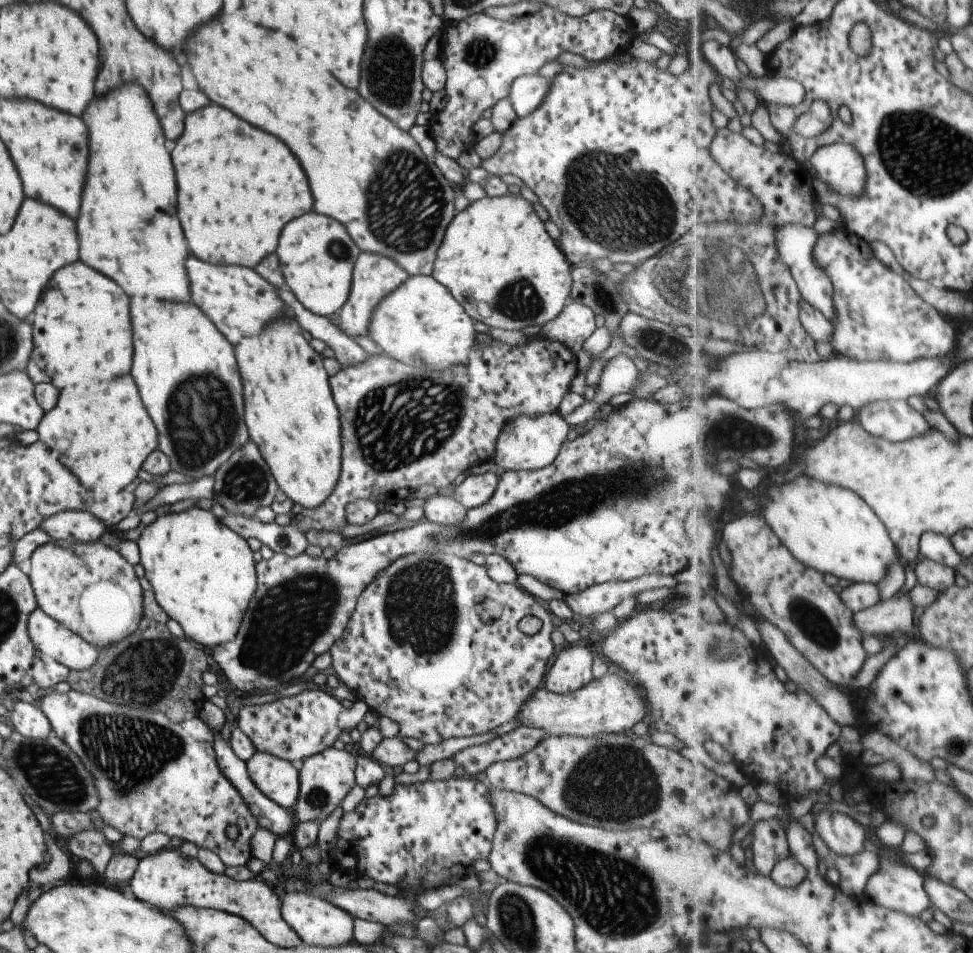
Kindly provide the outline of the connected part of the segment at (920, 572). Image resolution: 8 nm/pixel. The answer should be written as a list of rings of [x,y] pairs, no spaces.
[[[921,557],[913,565],[918,584],[941,591],[942,594],[955,582],[955,571],[946,564]]]

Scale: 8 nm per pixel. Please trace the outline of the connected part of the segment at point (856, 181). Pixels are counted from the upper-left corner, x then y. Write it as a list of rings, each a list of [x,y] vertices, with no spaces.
[[[835,143],[819,148],[810,158],[817,171],[815,178],[825,181],[844,197],[862,197],[869,181],[869,167],[862,154],[850,143]]]

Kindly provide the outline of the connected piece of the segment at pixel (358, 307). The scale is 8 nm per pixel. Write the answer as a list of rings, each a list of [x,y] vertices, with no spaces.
[[[359,252],[359,256],[355,258],[353,264],[353,280],[351,280],[351,288],[347,296],[347,300],[337,315],[338,328],[345,336],[353,341],[355,336],[364,336],[369,338],[369,322],[371,322],[371,314],[375,314],[375,308],[379,308],[379,302],[383,302],[383,298],[387,298],[387,294],[391,294],[395,288],[399,288],[399,284],[403,284],[407,280],[408,275],[391,260],[379,256],[379,254],[367,254],[367,252]]]

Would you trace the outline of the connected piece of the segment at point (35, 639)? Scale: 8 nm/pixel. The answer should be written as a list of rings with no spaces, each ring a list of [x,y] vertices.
[[[38,607],[27,618],[27,634],[40,654],[70,670],[90,669],[98,656],[98,649],[93,643],[73,634]]]

